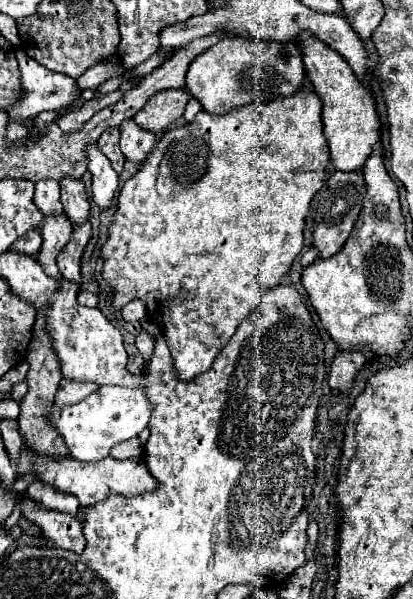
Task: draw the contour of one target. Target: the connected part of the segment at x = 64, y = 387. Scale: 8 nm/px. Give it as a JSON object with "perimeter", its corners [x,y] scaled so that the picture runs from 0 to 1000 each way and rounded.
{"perimeter":[[[148,633],[143,653],[133,659],[133,673],[143,673],[143,676],[191,673],[191,669],[201,669],[201,663],[211,663],[230,649],[235,649],[235,643],[225,643],[225,639],[172,639],[162,633]]]}

